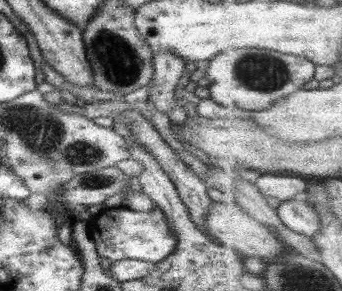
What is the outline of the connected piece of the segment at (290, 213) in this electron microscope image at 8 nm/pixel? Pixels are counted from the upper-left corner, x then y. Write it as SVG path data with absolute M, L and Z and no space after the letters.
M306 197L283 202L278 211L282 221L290 229L312 238L321 234L324 224L320 212L312 202L306 200Z

